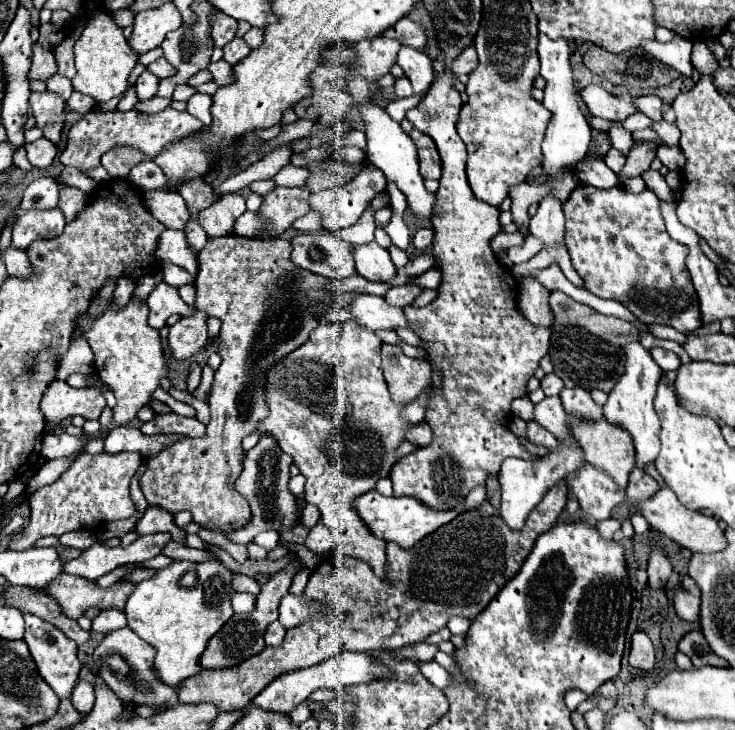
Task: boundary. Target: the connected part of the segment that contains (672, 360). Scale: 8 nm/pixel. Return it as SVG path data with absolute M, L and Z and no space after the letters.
M666 349L652 351L652 359L662 367L662 371L678 371L678 367L682 365L680 357L674 351L666 351Z

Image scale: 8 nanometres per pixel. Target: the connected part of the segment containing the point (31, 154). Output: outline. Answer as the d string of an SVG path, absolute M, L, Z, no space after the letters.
M42 137L42 139L34 141L34 143L28 143L26 151L28 151L28 161L38 169L46 169L54 161L54 157L58 153L56 145L52 141L48 141L46 137Z

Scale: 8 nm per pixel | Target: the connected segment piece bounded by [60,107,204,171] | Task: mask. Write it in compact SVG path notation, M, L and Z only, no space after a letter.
M166 107L160 113L140 113L136 109L130 111L100 111L92 109L88 111L80 121L76 121L68 133L68 145L60 155L62 165L76 167L80 171L90 171L100 167L100 157L106 151L112 151L116 147L132 147L142 151L148 157L158 155L168 143L182 139L184 135L190 135L204 127L196 117L192 117L186 111L176 111L172 107Z

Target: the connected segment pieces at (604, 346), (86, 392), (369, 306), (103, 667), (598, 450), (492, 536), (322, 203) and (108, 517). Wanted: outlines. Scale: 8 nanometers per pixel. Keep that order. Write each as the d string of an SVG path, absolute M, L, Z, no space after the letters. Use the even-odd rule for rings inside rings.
M562 291L550 293L550 309L554 313L554 323L550 327L550 359L554 365L554 373L564 381L566 387L584 387L588 391L602 389L610 393L614 387L616 377L624 373L624 353L622 347L628 339L638 339L636 327L616 319L606 317L588 305L582 305L568 297Z
M52 381L42 397L42 411L46 421L60 423L66 417L82 415L84 419L98 419L106 401L98 389L74 389L66 381Z
M358 295L352 301L350 311L360 327L366 327L372 331L408 327L408 319L404 311L388 305L382 297L376 297L376 295Z
M122 627L122 629L110 631L102 637L100 645L94 649L92 659L94 659L94 665L98 667L100 677L116 693L118 699L132 699L138 705L162 705L162 703L176 705L176 691L168 685L160 683L154 677L154 671L152 671L154 653L156 651L148 643L144 643L140 637L136 637L136 633L130 627ZM112 655L118 655L116 659L120 659L122 663L120 665L110 663Z
M570 415L568 419L572 423L574 437L580 441L580 445L584 449L584 459L588 463L592 463L594 467L600 467L602 471L612 475L620 487L626 487L630 471L636 467L636 451L632 447L632 435L628 435L628 431L624 431L622 427L608 423L608 419L604 419L604 417L598 421L586 421L578 415Z
M564 481L556 483L536 509L532 509L520 531L512 531L504 523L500 509L486 497L480 509L460 513L452 523L446 523L410 549L388 543L386 577L378 577L368 563L354 557L338 555L324 559L310 575L302 593L306 603L318 605L318 611L312 613L310 619L288 629L280 647L266 647L262 653L236 667L202 669L198 675L188 677L180 685L178 703L212 703L220 713L244 711L264 685L286 671L322 663L344 649L400 649L424 641L432 633L444 629L454 615L470 621L476 619L494 595L514 577L536 539L560 519L568 501L566 491Z
M366 163L362 167L362 171L350 179L348 183L340 185L340 187L332 187L332 189L324 189L324 191L318 191L314 195L310 195L310 207L320 211L322 213L322 225L328 229L328 231L340 231L340 229L346 229L346 227L352 227L368 201L374 199L374 195L378 193L378 187L386 187L386 179L384 179L384 173L374 167L372 163Z
M122 452L116 455L110 453L100 453L100 455L88 455L88 453L80 453L72 465L50 485L44 485L40 489L36 489L30 497L30 523L20 531L20 535L14 535L8 543L8 549L12 551L26 551L32 549L34 543L46 535L64 535L68 531L76 531L76 529L88 529L88 531L98 531L100 525L104 527L110 521L116 519L130 519L138 515L138 507L132 503L130 493L128 493L128 483L134 473L136 473L142 455L138 452Z

